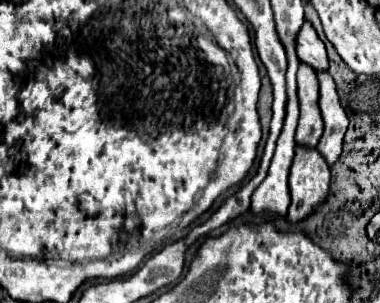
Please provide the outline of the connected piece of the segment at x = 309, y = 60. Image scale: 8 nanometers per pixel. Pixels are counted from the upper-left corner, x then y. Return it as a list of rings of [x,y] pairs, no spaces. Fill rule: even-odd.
[[[304,20],[304,26],[300,28],[300,34],[296,36],[296,52],[302,62],[312,66],[314,70],[326,70],[328,68],[328,58],[326,58],[326,48],[322,40],[318,38],[314,26]]]

